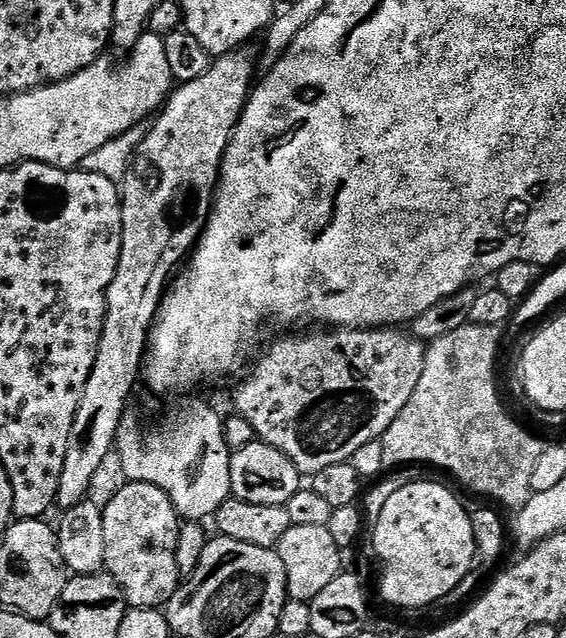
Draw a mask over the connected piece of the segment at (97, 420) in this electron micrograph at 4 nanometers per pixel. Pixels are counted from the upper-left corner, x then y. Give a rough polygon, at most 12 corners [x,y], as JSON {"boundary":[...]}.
{"boundary":[[247,50],[159,108],[121,183],[121,258],[69,430],[67,511],[116,447],[151,324],[207,226]]}

